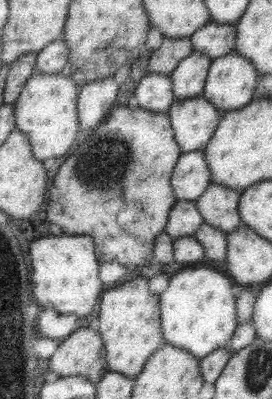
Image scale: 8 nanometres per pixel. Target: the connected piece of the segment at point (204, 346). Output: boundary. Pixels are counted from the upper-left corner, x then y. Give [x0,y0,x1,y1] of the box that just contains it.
[159,267,239,359]

